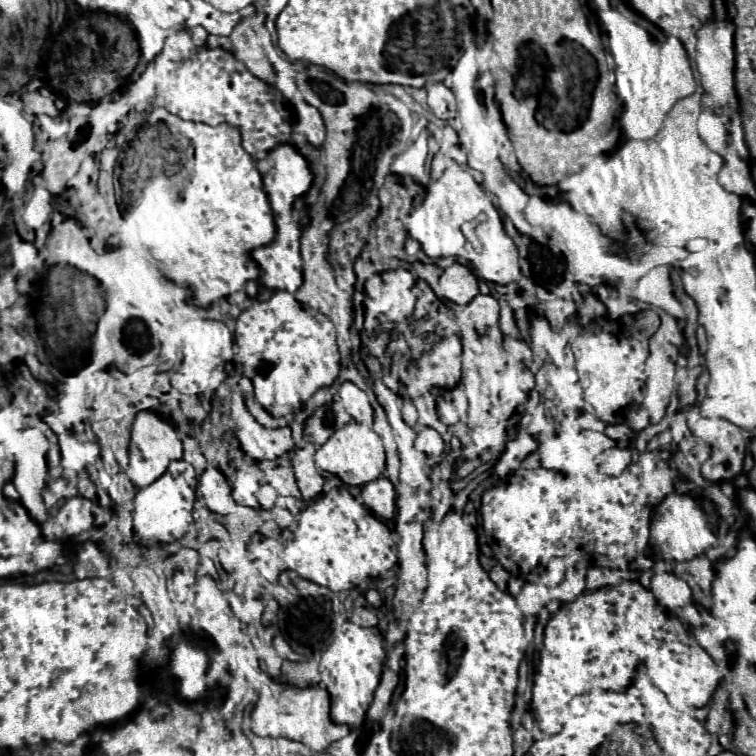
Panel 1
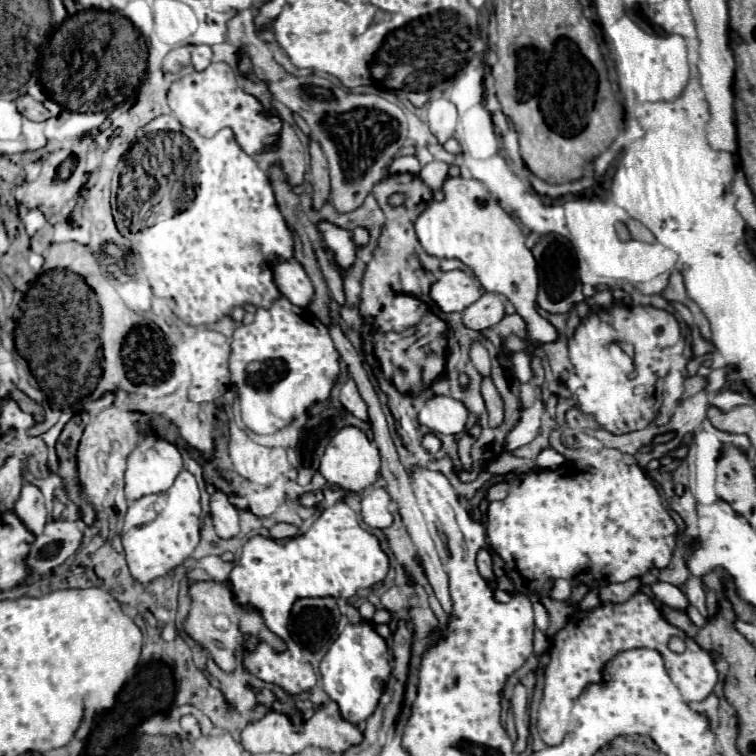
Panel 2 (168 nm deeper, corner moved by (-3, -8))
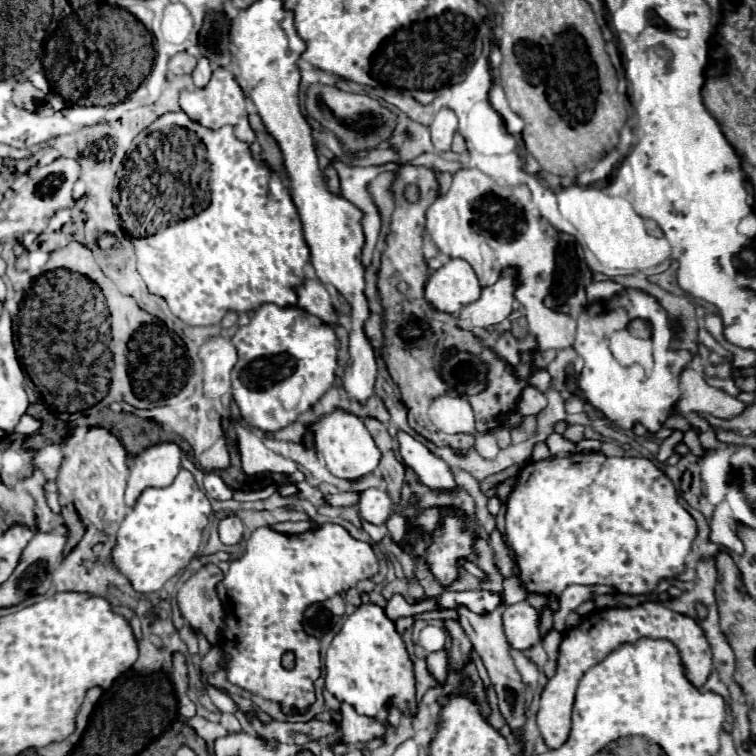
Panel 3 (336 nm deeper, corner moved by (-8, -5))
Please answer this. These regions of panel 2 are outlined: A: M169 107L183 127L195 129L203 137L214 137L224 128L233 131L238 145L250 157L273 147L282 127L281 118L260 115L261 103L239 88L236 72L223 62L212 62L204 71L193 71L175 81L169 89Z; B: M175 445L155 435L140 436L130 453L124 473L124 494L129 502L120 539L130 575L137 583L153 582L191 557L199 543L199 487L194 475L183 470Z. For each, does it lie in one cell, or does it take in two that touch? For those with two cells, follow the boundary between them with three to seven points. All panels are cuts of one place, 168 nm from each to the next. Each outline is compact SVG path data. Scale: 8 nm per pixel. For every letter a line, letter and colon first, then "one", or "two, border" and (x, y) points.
A: one
B: two, border (180, 470), (172, 484), (165, 490), (144, 494), (129, 503)

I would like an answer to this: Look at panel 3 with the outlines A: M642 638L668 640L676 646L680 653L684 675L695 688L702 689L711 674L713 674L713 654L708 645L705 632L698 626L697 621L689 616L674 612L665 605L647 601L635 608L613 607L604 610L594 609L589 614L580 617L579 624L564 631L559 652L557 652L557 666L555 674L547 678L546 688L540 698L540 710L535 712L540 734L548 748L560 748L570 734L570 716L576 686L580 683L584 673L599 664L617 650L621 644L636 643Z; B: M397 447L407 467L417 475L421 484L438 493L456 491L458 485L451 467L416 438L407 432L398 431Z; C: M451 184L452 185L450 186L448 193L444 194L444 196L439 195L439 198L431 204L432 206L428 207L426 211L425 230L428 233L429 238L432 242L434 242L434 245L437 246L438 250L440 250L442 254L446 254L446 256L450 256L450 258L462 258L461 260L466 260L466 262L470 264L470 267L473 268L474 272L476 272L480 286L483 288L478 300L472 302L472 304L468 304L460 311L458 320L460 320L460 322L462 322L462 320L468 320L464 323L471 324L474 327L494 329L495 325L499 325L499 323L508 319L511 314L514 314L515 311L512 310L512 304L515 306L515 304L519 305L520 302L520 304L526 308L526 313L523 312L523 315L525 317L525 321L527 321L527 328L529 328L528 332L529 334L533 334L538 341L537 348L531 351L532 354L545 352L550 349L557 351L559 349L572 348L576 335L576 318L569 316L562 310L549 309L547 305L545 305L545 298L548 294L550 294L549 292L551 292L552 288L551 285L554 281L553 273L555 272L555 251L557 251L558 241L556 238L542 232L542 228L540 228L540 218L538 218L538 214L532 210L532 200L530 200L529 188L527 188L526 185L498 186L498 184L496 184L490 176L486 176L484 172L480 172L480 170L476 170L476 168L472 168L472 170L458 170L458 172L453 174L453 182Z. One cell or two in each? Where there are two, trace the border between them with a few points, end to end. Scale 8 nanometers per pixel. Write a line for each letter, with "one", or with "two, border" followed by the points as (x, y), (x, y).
A: one
B: one
C: two, border (483, 289), (491, 285), (508, 268), (512, 268), (515, 282), (513, 295), (516, 303)

